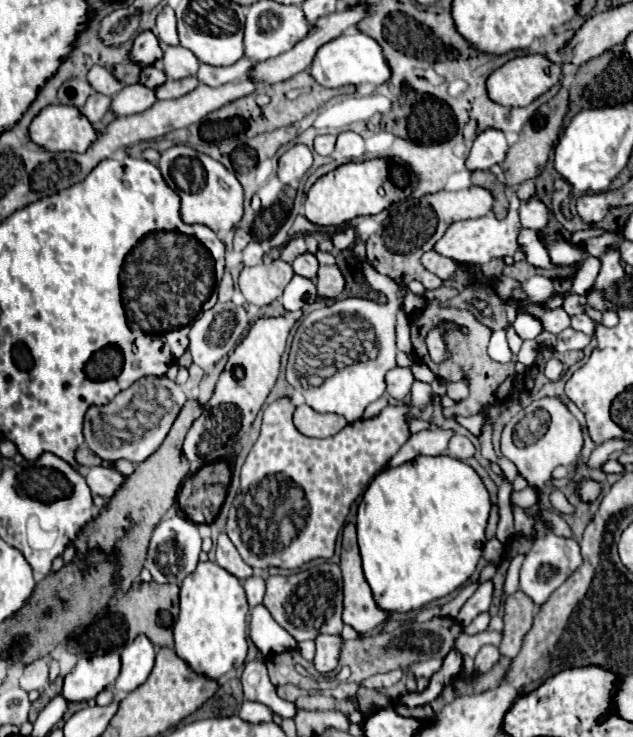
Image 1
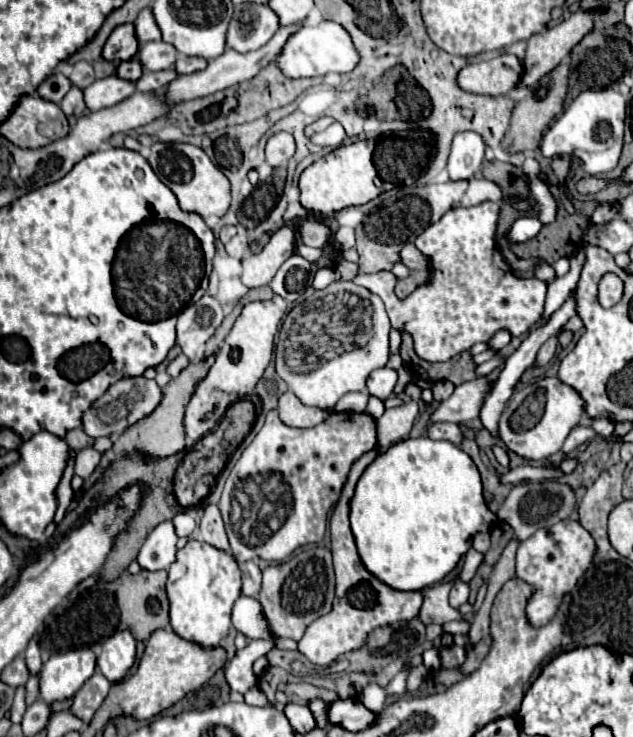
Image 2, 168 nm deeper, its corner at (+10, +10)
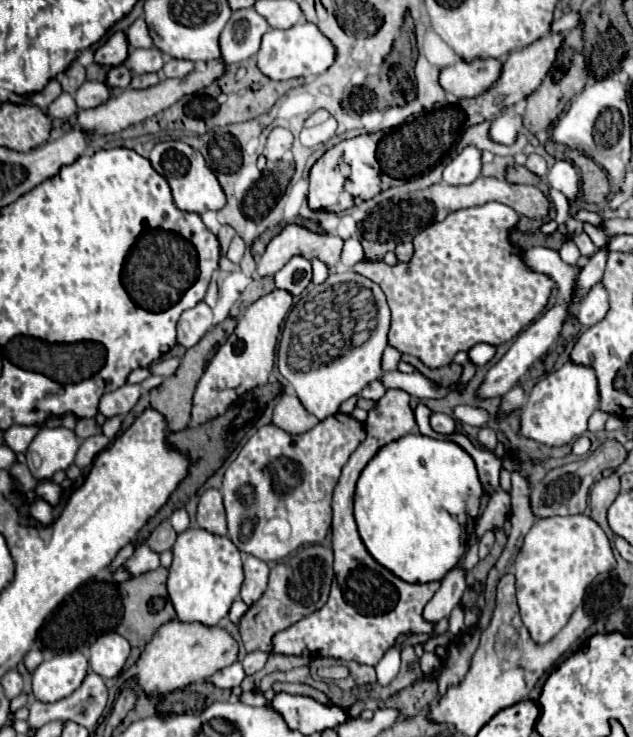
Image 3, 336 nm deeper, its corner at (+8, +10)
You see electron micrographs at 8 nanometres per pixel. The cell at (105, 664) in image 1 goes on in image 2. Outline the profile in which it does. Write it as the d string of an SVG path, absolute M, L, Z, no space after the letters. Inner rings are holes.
M90 648L50 656L40 672L40 696L46 702L72 698L96 670L96 654Z

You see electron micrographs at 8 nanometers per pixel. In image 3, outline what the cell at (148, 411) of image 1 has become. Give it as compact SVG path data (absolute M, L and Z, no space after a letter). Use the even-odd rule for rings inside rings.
M124 384L114 392L108 392L100 398L98 412L104 418L114 418L114 416L126 416L136 402L142 396L142 386L140 384Z

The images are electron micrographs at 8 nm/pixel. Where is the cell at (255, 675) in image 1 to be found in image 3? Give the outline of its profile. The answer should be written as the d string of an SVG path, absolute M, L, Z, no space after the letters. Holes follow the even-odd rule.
M234 662L232 666L226 666L220 672L216 672L212 676L212 684L218 688L238 688L244 678L246 678L246 674L244 674L242 664Z

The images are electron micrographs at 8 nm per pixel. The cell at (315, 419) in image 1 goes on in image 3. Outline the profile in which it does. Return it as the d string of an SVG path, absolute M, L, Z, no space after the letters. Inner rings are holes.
M282 394L280 402L274 408L272 422L290 434L302 434L314 428L318 424L318 418L310 414L294 394Z

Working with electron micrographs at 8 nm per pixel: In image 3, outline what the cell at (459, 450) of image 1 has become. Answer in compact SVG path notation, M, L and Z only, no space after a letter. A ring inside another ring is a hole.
M432 414L430 424L432 424L432 430L438 432L438 434L442 434L442 436L454 434L454 428L456 428L454 420L450 416L446 416L446 414Z

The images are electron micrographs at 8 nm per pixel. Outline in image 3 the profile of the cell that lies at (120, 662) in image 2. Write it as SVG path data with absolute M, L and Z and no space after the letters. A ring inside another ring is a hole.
M116 632L104 634L90 646L90 670L100 674L102 678L114 678L122 672L128 656L130 644L124 636Z

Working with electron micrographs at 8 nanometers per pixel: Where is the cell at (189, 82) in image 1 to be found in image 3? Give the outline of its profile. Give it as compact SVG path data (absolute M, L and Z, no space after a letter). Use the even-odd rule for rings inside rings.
M134 74L132 82L130 82L130 88L150 88L158 82L160 82L158 74Z

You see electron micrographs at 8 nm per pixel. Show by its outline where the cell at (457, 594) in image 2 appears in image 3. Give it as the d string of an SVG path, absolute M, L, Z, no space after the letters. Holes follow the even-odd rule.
M456 566L454 570L450 570L446 574L446 578L442 580L440 590L434 594L434 598L426 604L424 608L424 618L428 622L438 622L444 616L450 616L450 612L460 604L462 592L466 588L464 582L464 572L460 566Z

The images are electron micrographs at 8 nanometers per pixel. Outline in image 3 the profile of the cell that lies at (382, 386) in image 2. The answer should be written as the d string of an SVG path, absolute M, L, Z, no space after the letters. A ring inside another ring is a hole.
M376 380L376 382L370 382L364 390L362 390L362 398L370 398L370 400L380 400L382 396L386 394L386 386L382 384L382 380Z

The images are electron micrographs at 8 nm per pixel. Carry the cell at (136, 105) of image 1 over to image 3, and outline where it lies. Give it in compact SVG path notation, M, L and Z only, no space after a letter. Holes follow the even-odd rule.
M84 82L78 88L78 92L74 94L74 100L80 108L96 108L112 96L114 96L114 90L108 84L104 84L104 82Z

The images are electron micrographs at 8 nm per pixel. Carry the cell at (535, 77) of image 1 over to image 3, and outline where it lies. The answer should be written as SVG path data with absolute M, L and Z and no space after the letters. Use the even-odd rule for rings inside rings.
M476 58L472 62L458 62L440 72L440 86L458 98L476 98L490 90L500 78L502 64L494 58Z

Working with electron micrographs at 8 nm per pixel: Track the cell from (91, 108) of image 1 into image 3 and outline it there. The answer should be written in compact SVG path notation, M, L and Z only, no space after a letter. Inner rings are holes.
M60 94L54 102L52 102L52 106L48 106L48 110L46 110L46 114L50 114L52 118L72 118L72 116L76 116L78 114L78 106L76 106L76 100L70 96L70 94Z

